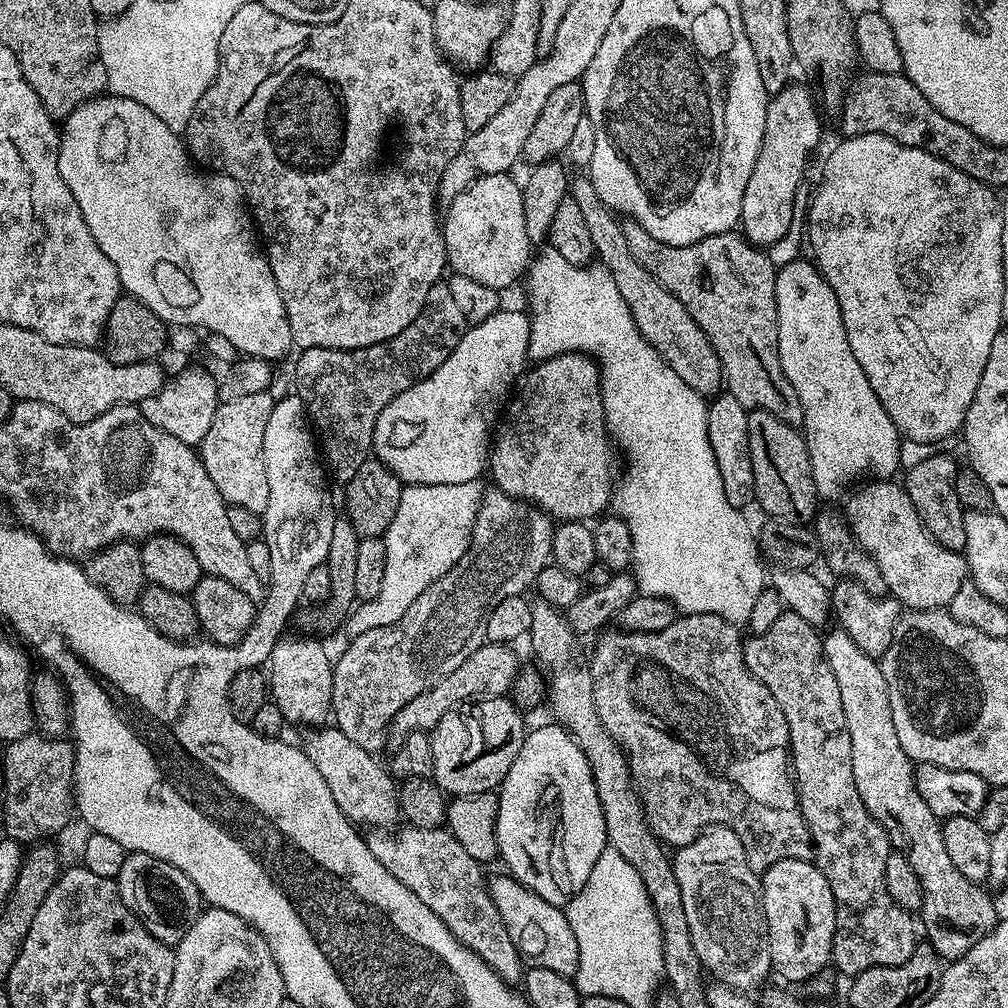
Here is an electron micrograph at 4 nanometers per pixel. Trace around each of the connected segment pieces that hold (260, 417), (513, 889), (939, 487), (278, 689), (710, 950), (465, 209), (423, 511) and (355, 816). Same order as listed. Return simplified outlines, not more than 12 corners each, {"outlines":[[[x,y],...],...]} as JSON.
{"outlines":[[[268,392],[223,402],[198,445],[206,474],[229,505],[254,488],[270,496],[258,432],[274,403]],[[507,874],[488,889],[521,957],[575,977],[567,911]],[[936,450],[902,483],[929,534],[963,553],[955,458]],[[311,635],[270,657],[270,700],[292,724],[325,723],[333,657]],[[712,826],[675,849],[701,965],[759,989],[773,971],[761,877]],[[503,172],[447,205],[447,267],[497,290],[530,263],[523,194]],[[480,480],[401,487],[378,598],[349,637],[394,626],[464,557]],[[338,727],[302,741],[338,810],[357,826],[391,829],[398,784]]]}

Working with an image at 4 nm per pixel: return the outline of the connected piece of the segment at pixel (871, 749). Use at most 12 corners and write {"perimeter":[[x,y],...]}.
{"perimeter":[[823,637],[858,798],[914,866],[927,943],[951,962],[996,904],[961,874],[898,742],[880,661]]}

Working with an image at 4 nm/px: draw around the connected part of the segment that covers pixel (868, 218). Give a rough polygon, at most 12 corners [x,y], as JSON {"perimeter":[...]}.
{"perimeter":[[850,136],[814,263],[901,437],[963,429],[1002,314],[993,189]]}

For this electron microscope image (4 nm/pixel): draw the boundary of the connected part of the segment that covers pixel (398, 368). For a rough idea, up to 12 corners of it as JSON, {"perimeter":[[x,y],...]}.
{"perimeter":[[446,282],[386,342],[305,348],[295,395],[348,485],[378,414],[469,327]]}

